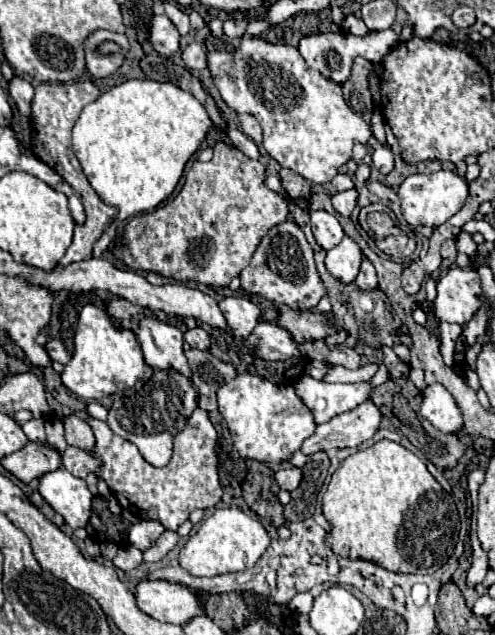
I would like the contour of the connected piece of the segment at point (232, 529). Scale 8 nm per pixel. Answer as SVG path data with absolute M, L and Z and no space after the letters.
M239 508L215 510L215 514L209 516L201 524L201 528L185 542L185 546L179 552L179 564L191 576L211 578L219 574L239 572L255 566L255 562L269 548L269 544L271 538L259 520L253 520L251 516L243 514Z

